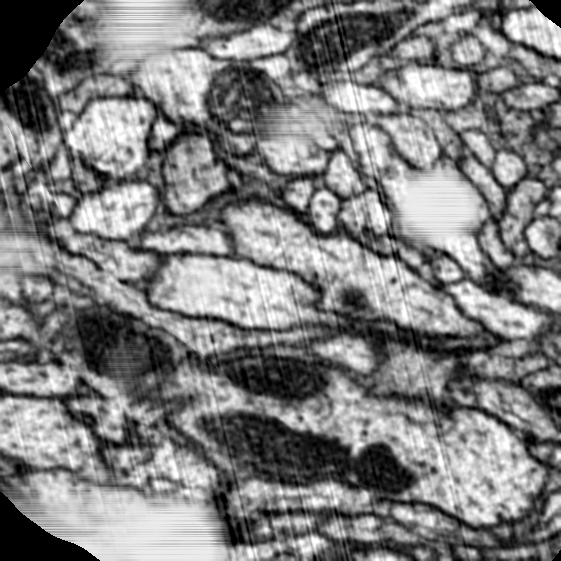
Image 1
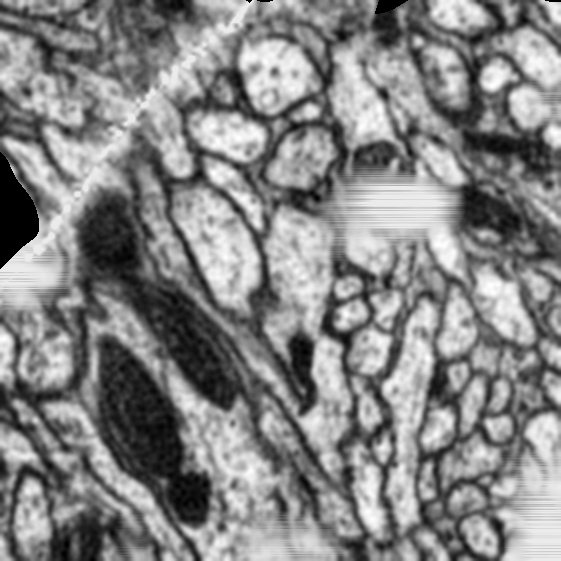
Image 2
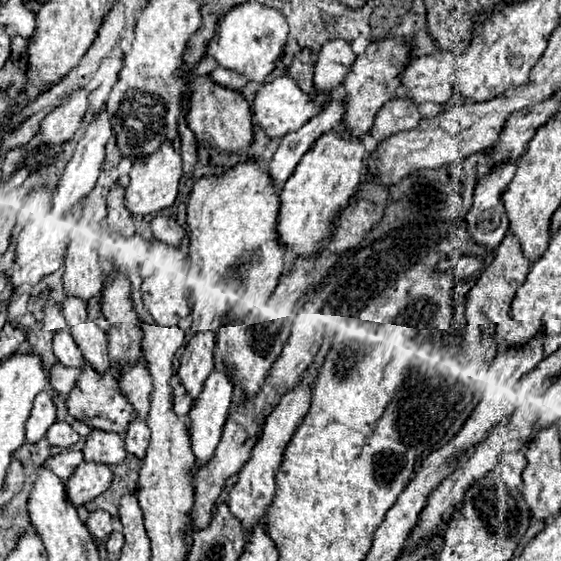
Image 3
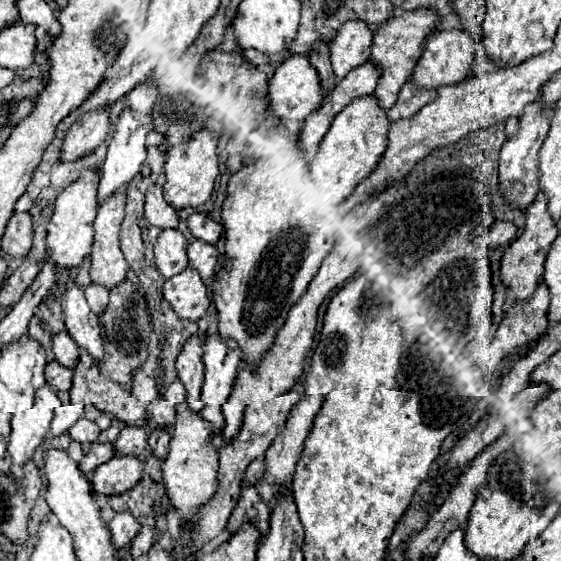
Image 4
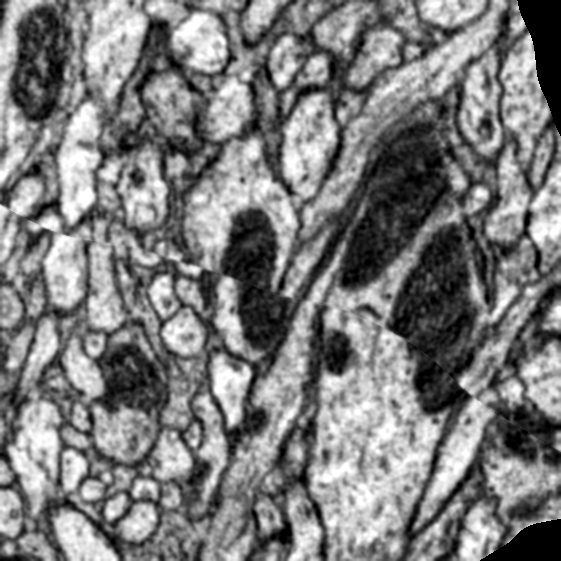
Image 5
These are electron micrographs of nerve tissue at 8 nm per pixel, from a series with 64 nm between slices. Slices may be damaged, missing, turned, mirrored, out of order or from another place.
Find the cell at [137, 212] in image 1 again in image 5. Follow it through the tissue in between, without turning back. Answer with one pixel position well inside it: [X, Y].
[233, 107]

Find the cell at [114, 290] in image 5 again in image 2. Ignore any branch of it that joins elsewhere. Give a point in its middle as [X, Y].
[458, 331]

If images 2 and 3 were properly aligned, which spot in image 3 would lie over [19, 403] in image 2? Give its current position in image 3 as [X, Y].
[540, 368]

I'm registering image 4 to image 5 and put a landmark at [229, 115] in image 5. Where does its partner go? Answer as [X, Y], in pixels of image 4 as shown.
[280, 94]

